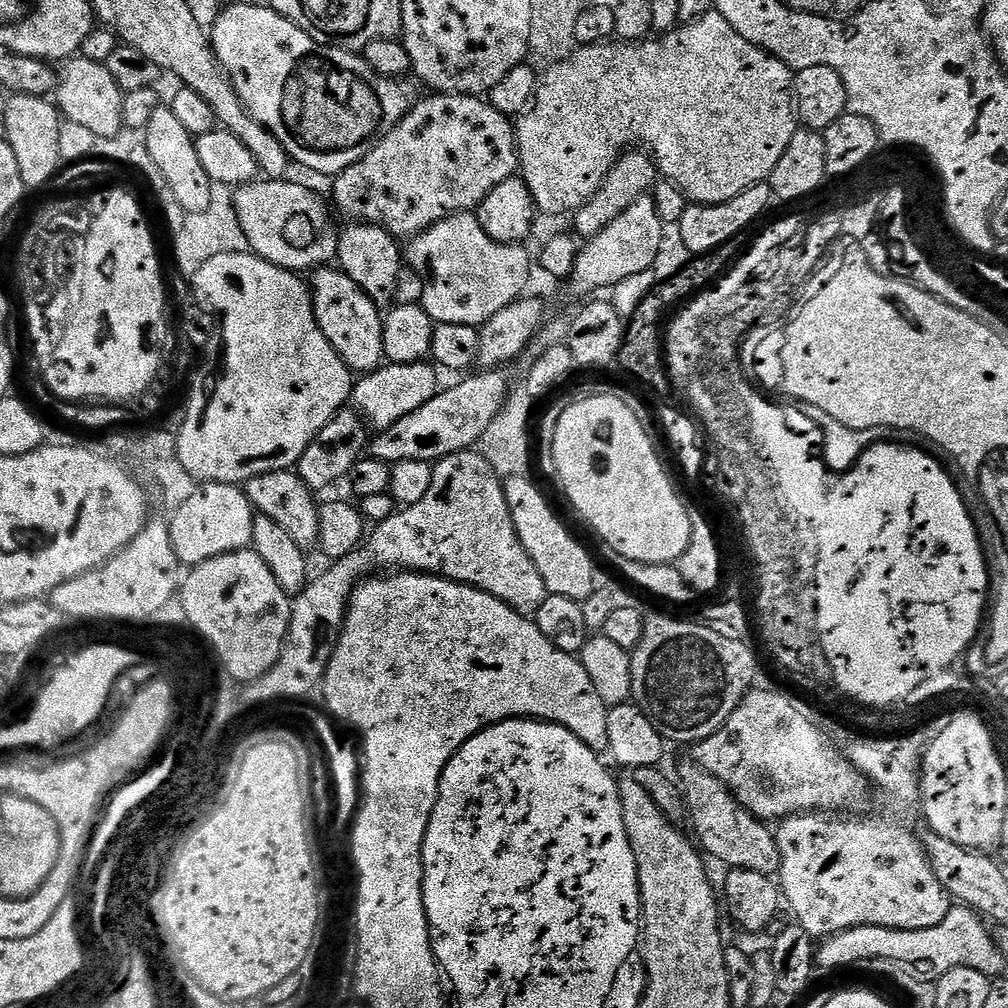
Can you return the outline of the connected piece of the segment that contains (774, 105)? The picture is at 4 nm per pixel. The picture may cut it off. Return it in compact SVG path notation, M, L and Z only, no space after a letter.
M715 10L698 18L698 22L680 24L671 32L657 35L655 38L639 42L585 44L577 47L564 61L558 62L539 77L536 94L528 111L515 121L516 153L520 155L519 175L526 182L541 213L568 216L575 214L586 201L594 198L606 174L610 174L614 162L618 162L620 156L633 146L643 146L656 161L659 175L665 181L676 185L691 203L730 202L730 198L738 198L738 194L750 190L756 184L765 183L771 177L774 166L778 166L782 154L786 154L786 146L790 146L790 138L794 138L798 130L796 110L792 103L793 75L793 69L786 67L781 60L764 52L758 46L746 42L746 38L742 38L742 34L738 34L738 30L734 30L734 26L730 26L730 22L726 22L726 18L722 18L722 14Z

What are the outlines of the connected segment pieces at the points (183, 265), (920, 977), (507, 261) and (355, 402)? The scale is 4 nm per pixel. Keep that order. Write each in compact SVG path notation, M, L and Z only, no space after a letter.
M213 184L211 206L202 212L191 212L182 209L182 226L170 233L170 240L174 242L174 258L179 270L186 278L195 276L202 264L214 256L222 253L247 252L249 251L247 238L237 220L234 208L233 187L229 184Z
M954 906L938 922L938 926L930 926L926 930L894 930L882 926L854 926L850 930L842 930L838 934L827 937L815 949L815 967L828 972L836 972L839 968L856 968L867 959L884 958L897 963L897 966L908 973L916 981L935 982L955 968L978 970L990 978L1001 975L1006 964L1006 957L996 945L995 935L988 932L985 923L975 908Z
M472 212L448 216L411 237L407 244L407 267L424 280L420 304L436 324L486 323L498 310L506 310L506 306L525 295L528 271L534 268L524 246L494 242Z
M428 362L410 365L385 363L376 371L361 375L353 383L351 407L355 408L373 429L394 426L398 418L406 418L406 414L414 414L414 410L426 406L426 402L430 402L430 398L438 394L435 371L437 372L437 369Z

